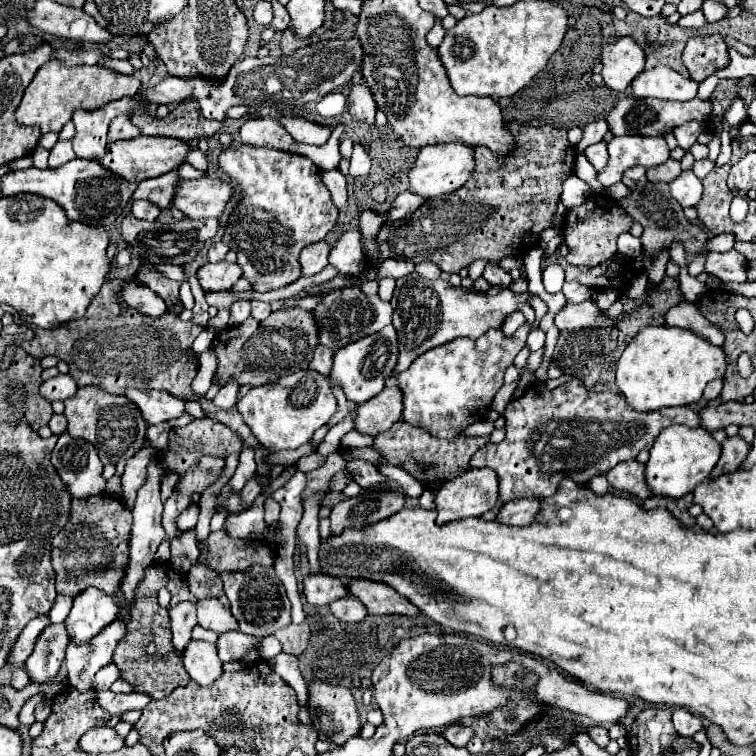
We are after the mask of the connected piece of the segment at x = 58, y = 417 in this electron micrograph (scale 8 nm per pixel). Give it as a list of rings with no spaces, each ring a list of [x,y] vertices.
[[[53,414],[51,420],[49,420],[49,428],[51,428],[51,432],[57,434],[57,436],[63,434],[65,428],[67,428],[67,418],[65,418],[63,414]]]

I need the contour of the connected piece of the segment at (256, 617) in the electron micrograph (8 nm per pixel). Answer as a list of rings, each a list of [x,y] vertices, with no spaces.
[[[253,566],[247,572],[235,572],[235,574],[219,574],[223,582],[223,590],[231,602],[231,614],[239,622],[239,630],[257,638],[275,634],[279,628],[289,624],[291,614],[291,602],[285,594],[285,588],[275,574],[275,568],[269,566]]]

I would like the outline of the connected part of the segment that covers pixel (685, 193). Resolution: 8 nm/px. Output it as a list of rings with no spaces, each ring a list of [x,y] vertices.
[[[683,170],[675,180],[669,182],[669,188],[671,188],[671,196],[683,206],[695,206],[701,198],[701,192],[703,192],[703,186],[701,186],[701,180],[693,174],[693,170]]]

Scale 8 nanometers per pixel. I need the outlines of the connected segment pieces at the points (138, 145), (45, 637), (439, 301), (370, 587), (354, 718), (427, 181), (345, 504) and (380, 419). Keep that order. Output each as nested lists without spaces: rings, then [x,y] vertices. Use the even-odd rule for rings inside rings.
[[[139,136],[133,140],[117,140],[111,142],[107,146],[107,154],[101,160],[101,164],[105,168],[109,168],[111,172],[119,174],[121,178],[129,180],[129,182],[141,182],[145,178],[155,178],[161,174],[167,174],[171,170],[177,170],[189,154],[189,144],[179,142],[177,138],[151,138],[151,136]]]
[[[51,624],[39,634],[31,656],[25,662],[31,682],[51,682],[57,676],[67,644],[69,636],[63,624]]]
[[[417,272],[397,278],[397,286],[391,298],[393,306],[393,326],[399,334],[399,362],[395,366],[395,374],[405,370],[417,356],[423,352],[451,342],[459,336],[479,338],[489,328],[499,330],[505,318],[517,312],[519,304],[529,304],[535,294],[529,290],[523,294],[515,294],[511,290],[503,290],[491,286],[487,292],[475,292],[465,288],[453,288],[443,280],[427,280]]]
[[[355,578],[349,582],[347,588],[349,588],[349,594],[359,598],[367,606],[367,612],[373,616],[381,616],[381,614],[417,616],[419,614],[419,610],[405,596],[399,596],[387,584]]]
[[[319,678],[309,682],[307,688],[307,708],[311,722],[319,732],[319,740],[329,740],[343,746],[347,738],[359,734],[359,712],[349,688],[343,684],[319,682]]]
[[[451,142],[451,144],[437,144],[437,146],[423,146],[419,150],[419,156],[409,170],[409,190],[413,194],[419,194],[421,198],[435,198],[449,194],[457,188],[461,188],[473,172],[473,148],[461,144],[461,142]]]
[[[365,490],[355,498],[347,498],[331,510],[331,534],[341,534],[347,528],[359,530],[375,522],[381,522],[405,504],[405,496],[393,490]]]
[[[387,386],[387,390],[371,398],[371,402],[357,406],[355,430],[367,436],[375,436],[383,430],[389,430],[401,418],[401,402],[401,390],[397,386]]]

